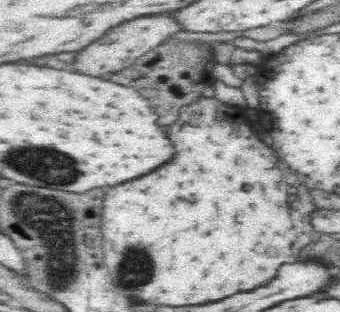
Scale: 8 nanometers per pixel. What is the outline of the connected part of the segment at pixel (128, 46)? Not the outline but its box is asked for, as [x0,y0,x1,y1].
[72,17,182,75]

